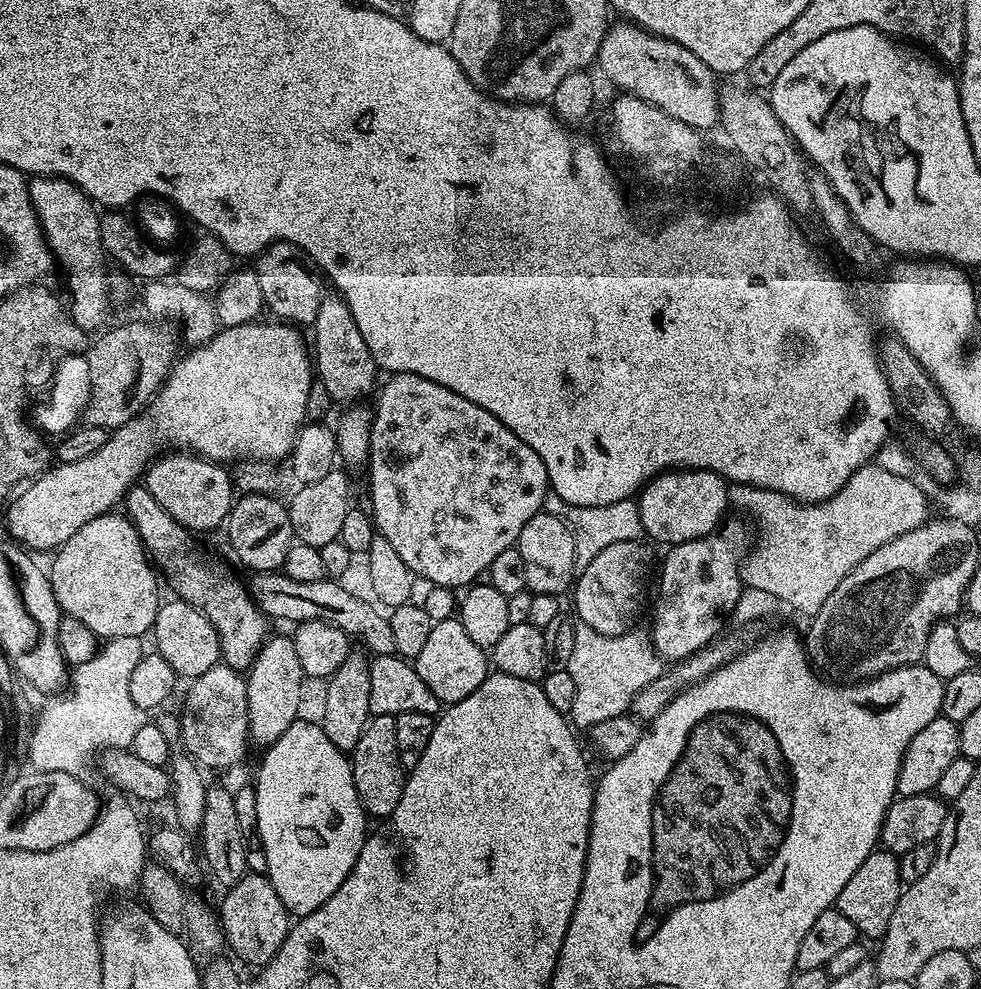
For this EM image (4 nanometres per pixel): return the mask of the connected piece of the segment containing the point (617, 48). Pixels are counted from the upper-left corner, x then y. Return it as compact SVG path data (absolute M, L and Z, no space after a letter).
M631 22L613 23L608 33L602 38L602 46L596 55L598 68L604 71L604 76L623 95L633 96L658 110L662 114L670 114L670 118L678 118L678 122L686 122L686 126L697 130L716 128L720 122L720 93L718 91L717 73L706 66L706 62L699 60L686 46L678 46L678 42L667 40L661 36L654 36L645 28L640 28Z

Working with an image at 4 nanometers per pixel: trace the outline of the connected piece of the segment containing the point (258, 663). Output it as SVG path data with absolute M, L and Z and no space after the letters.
M269 635L257 650L252 666L246 672L248 735L253 745L273 744L298 719L298 702L305 679L302 662L298 662L298 650L294 650L291 635Z

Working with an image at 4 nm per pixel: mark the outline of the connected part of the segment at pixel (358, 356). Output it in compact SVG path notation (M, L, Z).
M325 294L320 300L318 308L318 318L310 325L310 332L316 337L311 337L310 348L314 353L314 372L318 377L318 384L324 387L324 392L332 400L337 400L340 406L352 406L360 400L372 387L375 389L376 372L378 365L370 354L370 346L366 346L366 338L362 338L362 333L358 330L358 322L354 322L354 314L350 314L350 306L339 294Z

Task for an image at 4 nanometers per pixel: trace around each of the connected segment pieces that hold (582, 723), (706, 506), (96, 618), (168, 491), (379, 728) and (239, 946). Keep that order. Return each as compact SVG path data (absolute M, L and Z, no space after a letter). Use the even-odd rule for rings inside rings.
M585 623L576 624L573 654L566 670L575 686L574 706L568 714L577 729L588 730L598 722L627 713L634 694L656 681L666 670L663 657L657 654L651 637L645 631L636 631L610 636L600 634Z
M704 468L661 473L648 481L638 493L643 535L649 541L657 540L658 543L664 544L663 546L675 546L713 535L725 519L724 511L730 508L729 485L729 481L724 477Z
M116 515L96 516L90 522L86 522L86 526L78 530L78 534L74 534L55 549L53 556L56 557L52 560L52 568L50 567L54 598L61 613L78 618L82 626L86 626L97 638L103 638L105 641L131 636L147 637L152 631L152 623L162 603L161 581L158 579L157 569L150 563L144 541L127 515Z
M164 454L151 461L142 477L143 487L154 494L154 502L193 534L208 532L227 521L232 513L234 480L228 477L223 463L206 460L195 454Z
M372 716L362 730L362 738L358 738L358 746L354 746L350 753L358 802L362 802L365 813L372 818L387 818L394 810L394 806L398 806L398 798L402 798L406 769L398 758L395 725L395 716Z
M249 874L225 892L228 893L218 907L218 917L225 945L230 952L232 948L231 955L237 961L245 960L255 966L269 964L274 954L278 954L278 946L282 946L290 927L290 914L282 906L278 894L274 894L274 886L268 881L267 875Z

